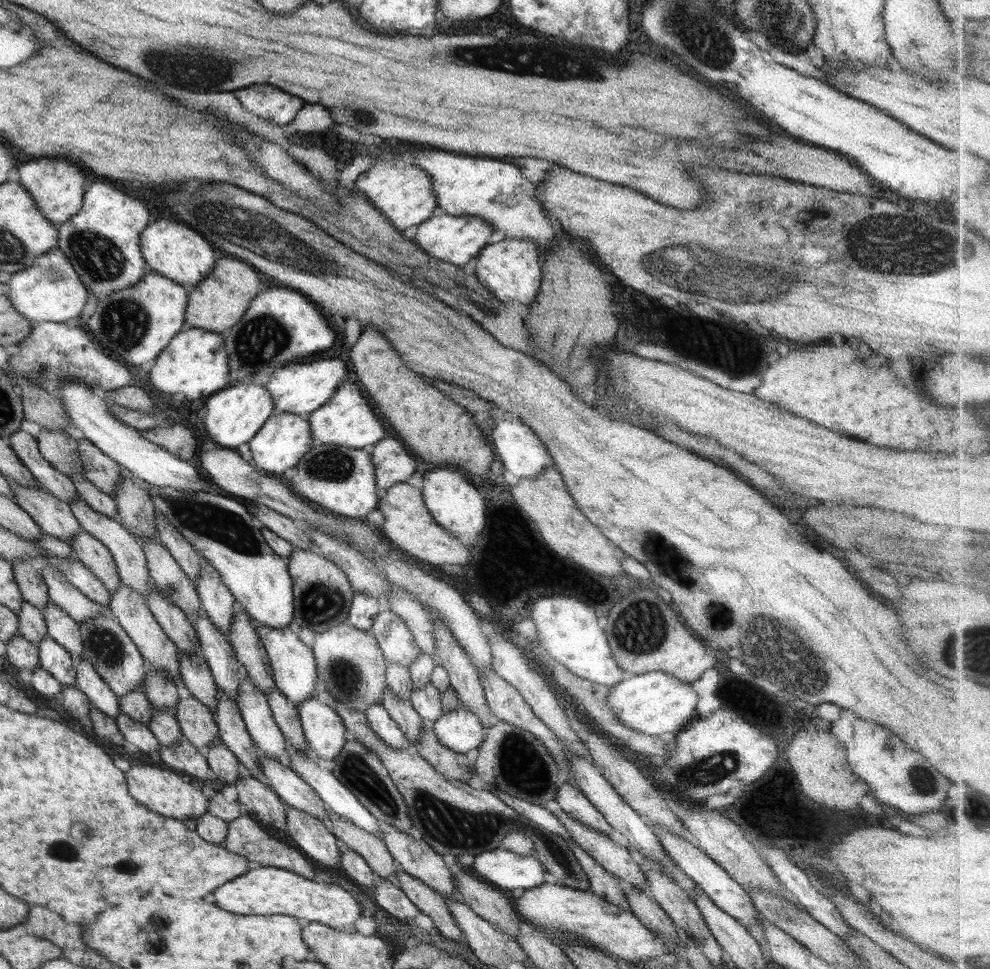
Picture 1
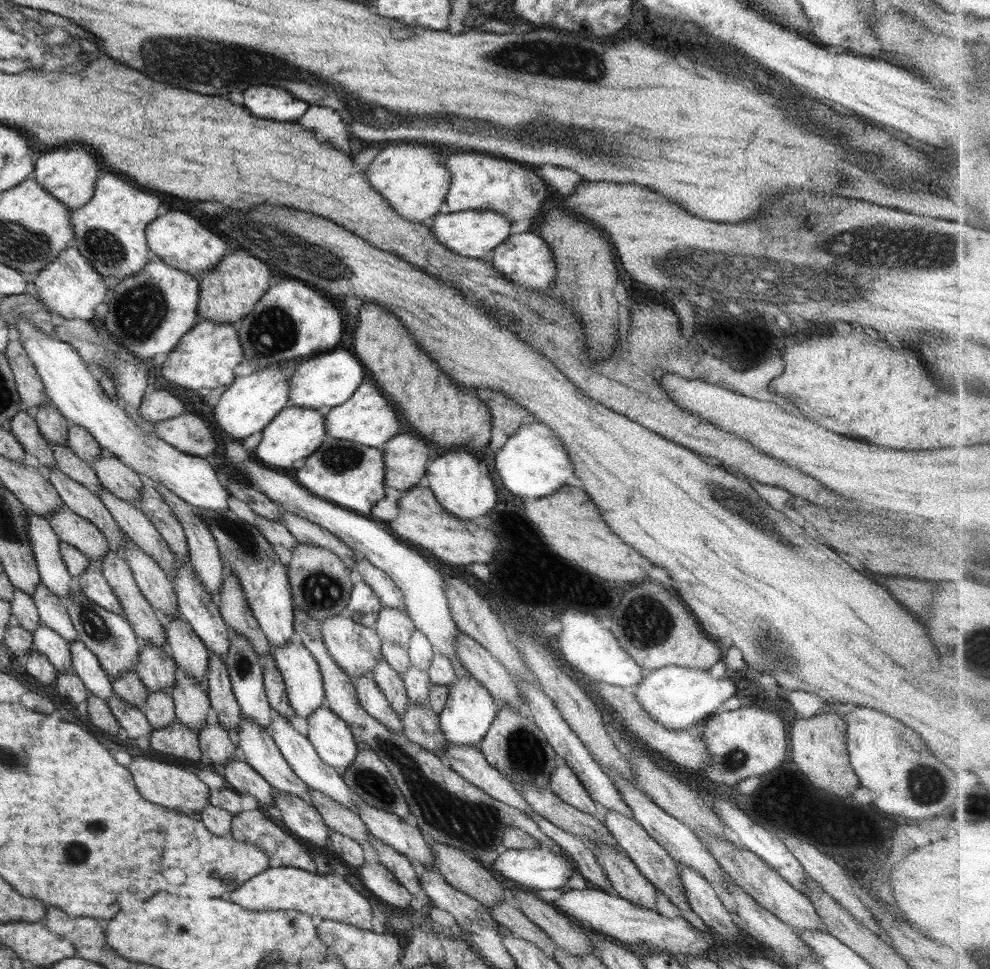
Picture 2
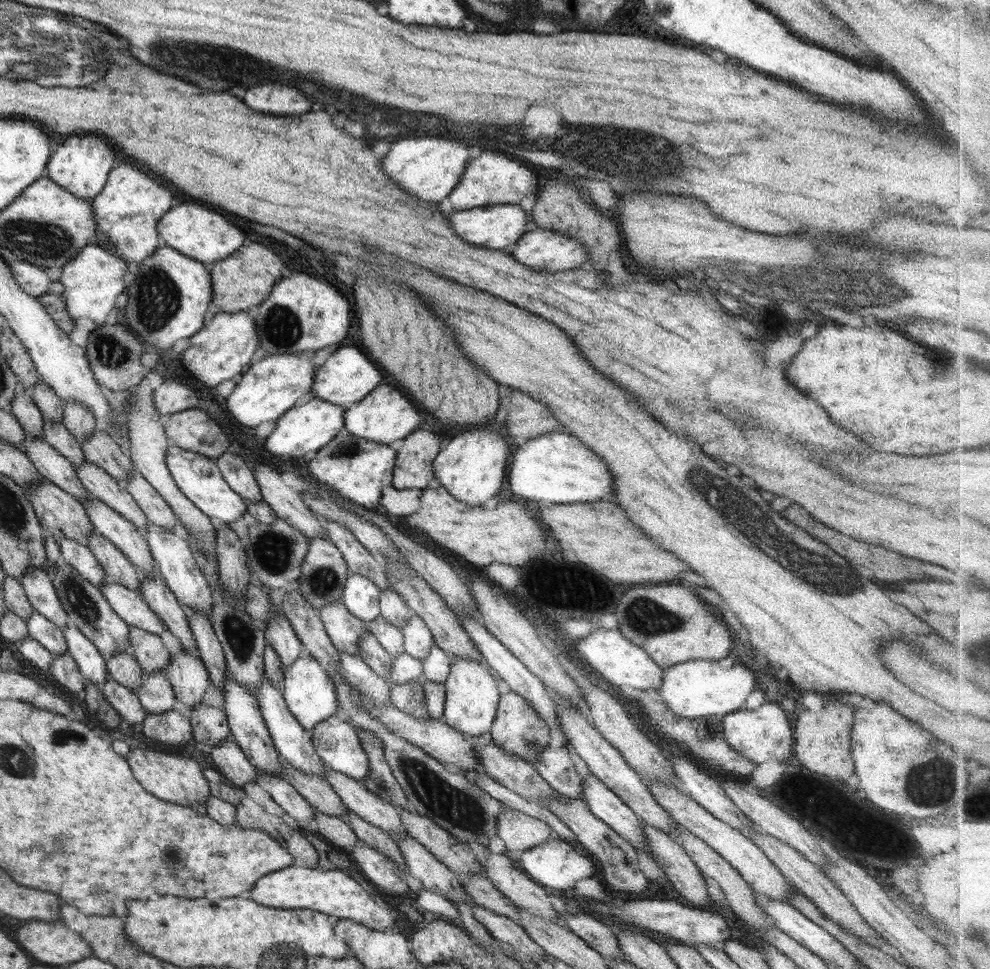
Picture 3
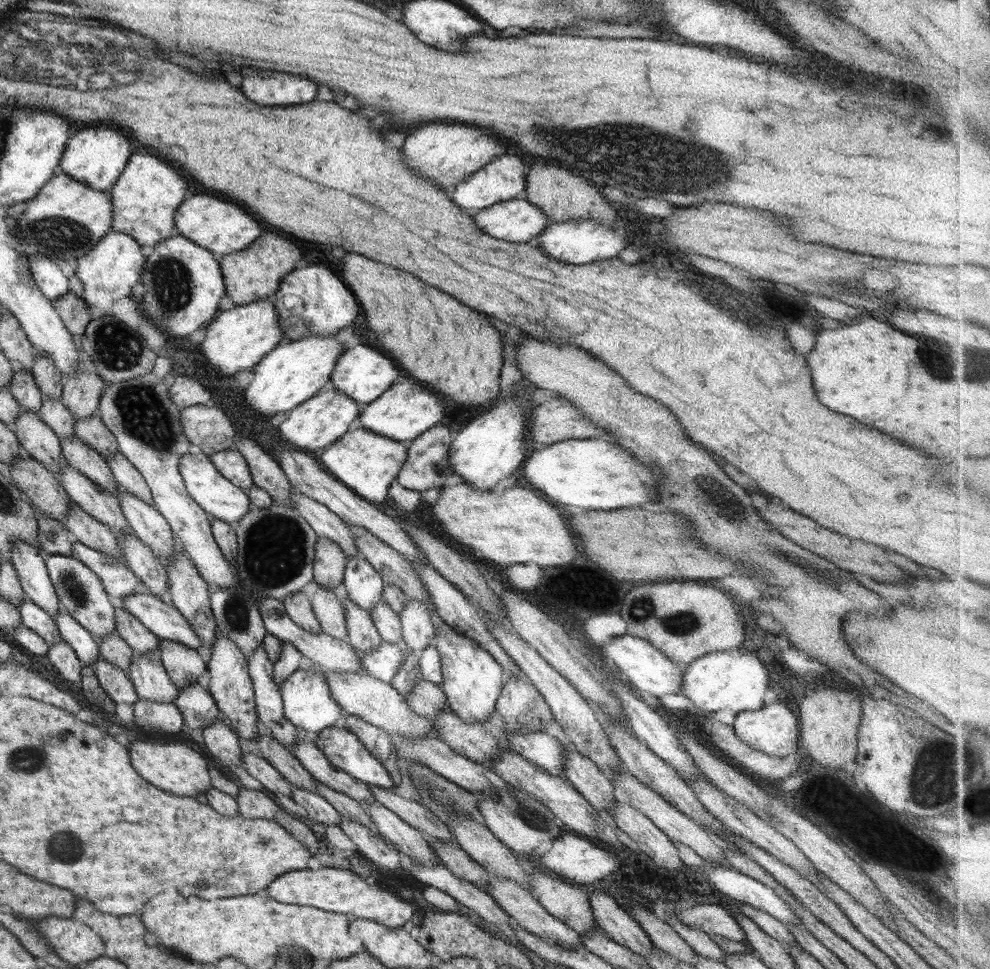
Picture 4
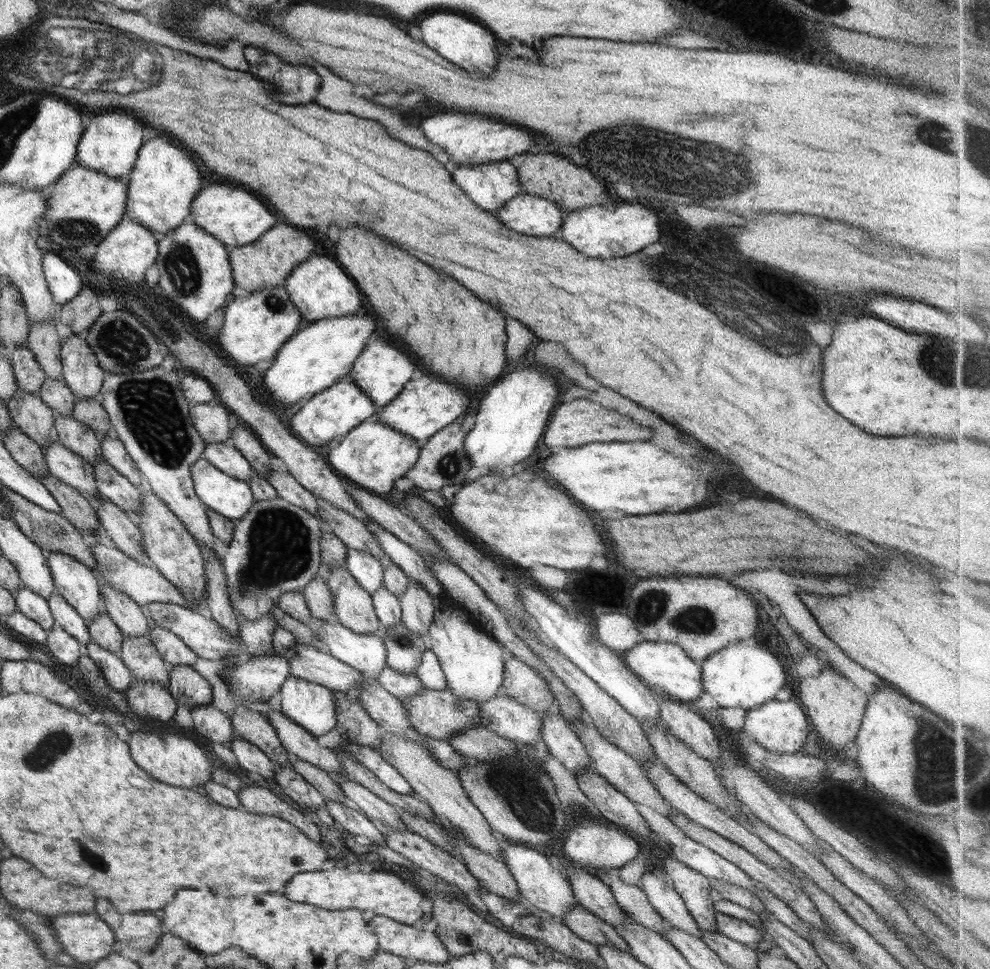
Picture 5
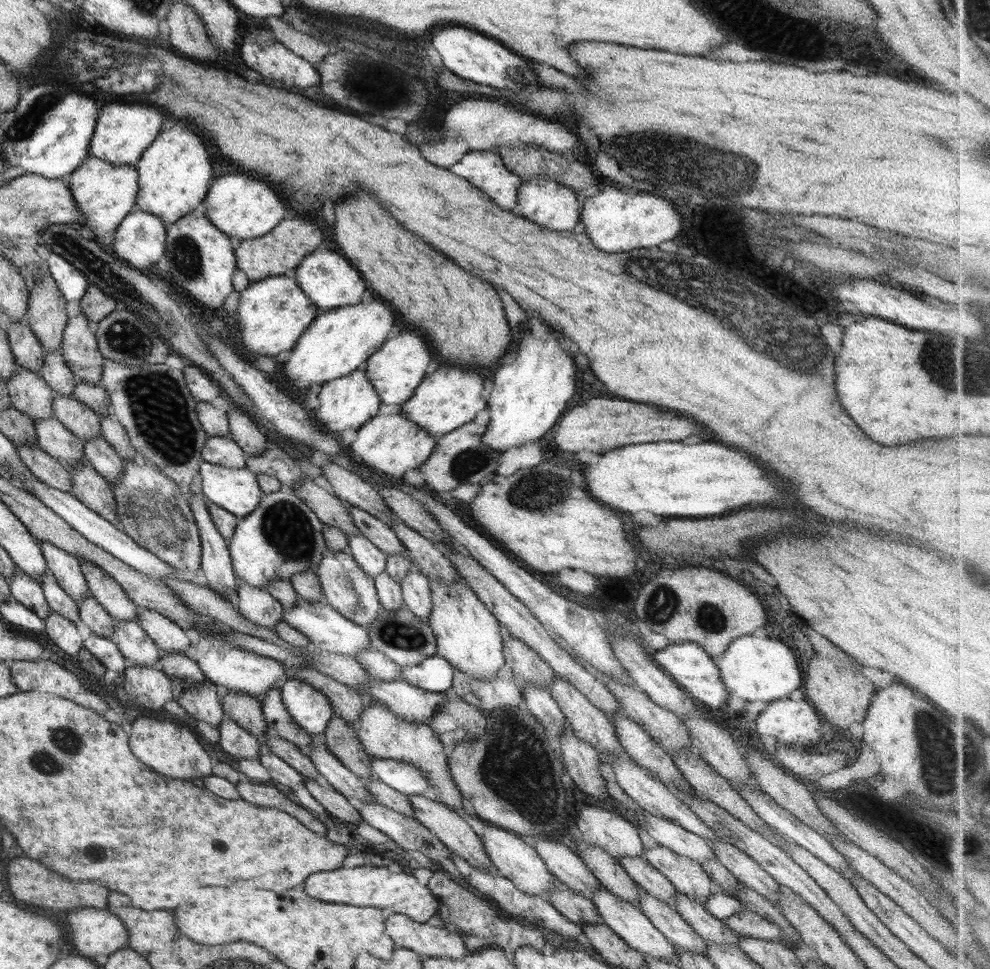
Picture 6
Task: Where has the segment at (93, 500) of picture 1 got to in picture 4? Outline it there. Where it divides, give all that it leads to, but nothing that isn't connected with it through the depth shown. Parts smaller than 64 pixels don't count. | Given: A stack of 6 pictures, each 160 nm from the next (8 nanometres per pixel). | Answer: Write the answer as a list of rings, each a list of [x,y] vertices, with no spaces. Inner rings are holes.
[[[43,397],[42,406],[37,413],[44,424],[47,424],[59,439],[72,439],[75,436],[75,421],[73,414],[62,404],[60,398]]]

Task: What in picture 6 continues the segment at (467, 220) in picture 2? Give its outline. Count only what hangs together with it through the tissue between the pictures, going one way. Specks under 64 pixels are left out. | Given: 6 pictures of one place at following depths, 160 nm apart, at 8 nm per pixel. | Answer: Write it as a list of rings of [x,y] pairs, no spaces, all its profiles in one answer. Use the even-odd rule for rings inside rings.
[[[553,177],[534,178],[522,183],[517,192],[516,213],[548,230],[572,231],[580,222],[581,198]]]

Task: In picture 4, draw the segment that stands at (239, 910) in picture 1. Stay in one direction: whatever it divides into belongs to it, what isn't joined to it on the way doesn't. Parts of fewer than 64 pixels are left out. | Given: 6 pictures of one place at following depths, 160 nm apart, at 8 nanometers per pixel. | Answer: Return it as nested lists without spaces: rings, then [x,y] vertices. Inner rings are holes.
[[[320,866],[319,869],[306,868],[285,872],[265,889],[269,898],[282,904],[299,904],[336,914],[354,914],[357,919],[372,920],[390,929],[408,927],[417,909],[416,905],[378,887],[367,875],[331,867]]]

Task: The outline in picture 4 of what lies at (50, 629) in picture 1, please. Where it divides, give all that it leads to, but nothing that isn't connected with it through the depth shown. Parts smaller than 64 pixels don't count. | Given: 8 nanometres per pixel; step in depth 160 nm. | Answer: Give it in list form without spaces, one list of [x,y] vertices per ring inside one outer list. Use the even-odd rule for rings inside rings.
[[[16,539],[11,550],[10,562],[30,601],[42,607],[53,619],[62,609],[61,602],[49,578],[43,553],[23,540]]]

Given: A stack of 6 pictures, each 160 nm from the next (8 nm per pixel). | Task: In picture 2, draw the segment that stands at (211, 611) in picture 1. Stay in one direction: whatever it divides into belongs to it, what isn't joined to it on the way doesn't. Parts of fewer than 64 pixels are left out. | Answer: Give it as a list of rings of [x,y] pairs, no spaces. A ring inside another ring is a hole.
[[[156,483],[156,485],[153,486],[160,490],[160,494],[164,494],[165,502],[173,511],[175,519],[178,519],[183,526],[185,535],[187,536],[187,547],[189,548],[189,563],[193,566],[196,574],[200,576],[202,586],[213,595],[214,599],[218,598],[218,594],[222,589],[222,581],[224,581],[227,574],[227,567],[219,555],[219,548],[211,531],[205,522],[198,517],[198,513],[192,511],[192,506],[188,505],[185,500],[182,500],[179,496],[176,496],[176,494],[170,492],[168,488],[160,485],[160,483]]]

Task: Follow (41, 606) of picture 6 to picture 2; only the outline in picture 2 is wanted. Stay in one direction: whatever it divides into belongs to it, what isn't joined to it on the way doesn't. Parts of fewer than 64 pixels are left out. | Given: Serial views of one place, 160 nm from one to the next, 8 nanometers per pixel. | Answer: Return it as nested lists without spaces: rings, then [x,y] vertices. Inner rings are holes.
[[[41,624],[33,634],[33,650],[43,654],[59,672],[71,669],[70,643],[50,627]]]

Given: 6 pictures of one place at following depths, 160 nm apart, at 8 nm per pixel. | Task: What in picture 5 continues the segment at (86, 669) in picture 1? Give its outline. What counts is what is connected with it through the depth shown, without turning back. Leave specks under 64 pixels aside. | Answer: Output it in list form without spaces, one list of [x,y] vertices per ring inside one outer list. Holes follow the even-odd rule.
[[[53,592],[47,600],[55,622],[61,626],[68,634],[71,634],[80,644],[87,645],[91,642],[88,630],[88,622],[72,608],[63,596]]]

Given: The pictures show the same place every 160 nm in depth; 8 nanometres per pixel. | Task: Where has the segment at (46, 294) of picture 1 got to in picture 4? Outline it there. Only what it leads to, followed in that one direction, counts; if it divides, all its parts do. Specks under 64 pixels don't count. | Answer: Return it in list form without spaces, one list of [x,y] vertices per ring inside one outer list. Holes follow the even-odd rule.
[[[107,232],[93,251],[77,260],[76,276],[82,282],[84,291],[79,296],[88,306],[102,310],[104,314],[112,314],[112,302],[124,296],[130,296],[132,286],[140,282],[140,274],[144,270],[146,259],[142,256],[140,242],[130,233]]]

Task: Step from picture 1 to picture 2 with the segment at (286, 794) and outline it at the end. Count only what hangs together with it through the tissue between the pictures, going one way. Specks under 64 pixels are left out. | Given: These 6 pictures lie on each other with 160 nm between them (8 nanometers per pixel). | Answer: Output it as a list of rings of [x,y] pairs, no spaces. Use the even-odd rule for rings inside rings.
[[[243,714],[238,725],[237,732],[240,736],[238,744],[245,752],[248,764],[276,791],[287,792],[310,803],[307,784],[296,776],[268,730],[262,729]]]

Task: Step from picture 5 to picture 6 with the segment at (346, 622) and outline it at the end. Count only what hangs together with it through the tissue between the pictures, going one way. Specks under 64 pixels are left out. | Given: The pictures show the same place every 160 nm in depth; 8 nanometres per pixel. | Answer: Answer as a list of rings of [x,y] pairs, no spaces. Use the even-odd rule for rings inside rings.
[[[326,549],[323,559],[318,563],[317,577],[320,582],[324,600],[351,620],[354,624],[369,627],[383,612],[375,586],[375,579],[370,578],[359,566],[347,550],[345,552]]]

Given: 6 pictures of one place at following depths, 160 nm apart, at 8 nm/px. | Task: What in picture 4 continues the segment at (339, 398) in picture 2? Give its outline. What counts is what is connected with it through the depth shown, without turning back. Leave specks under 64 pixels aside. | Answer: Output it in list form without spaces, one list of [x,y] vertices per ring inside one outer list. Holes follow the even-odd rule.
[[[360,344],[360,346],[346,349],[338,357],[329,385],[363,406],[382,396],[383,392],[386,392],[403,376],[402,370],[386,354]]]

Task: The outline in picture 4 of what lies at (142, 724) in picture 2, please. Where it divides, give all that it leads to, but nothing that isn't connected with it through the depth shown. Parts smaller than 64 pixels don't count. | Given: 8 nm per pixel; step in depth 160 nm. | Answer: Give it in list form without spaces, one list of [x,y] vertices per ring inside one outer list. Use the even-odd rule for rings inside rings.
[[[99,658],[93,664],[93,669],[99,685],[115,704],[124,702],[124,704],[133,705],[140,699],[127,672],[121,668],[116,668],[106,660]]]

